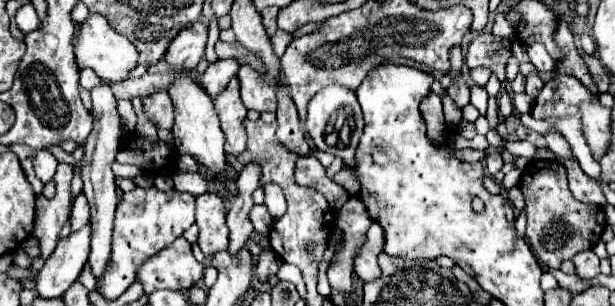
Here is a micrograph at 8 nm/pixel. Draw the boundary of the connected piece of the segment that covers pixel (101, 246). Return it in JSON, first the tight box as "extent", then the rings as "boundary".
{"extent":[82,84,122,278],"boundary":[[[108,84],[96,86],[90,90],[92,94],[92,114],[94,114],[94,128],[86,140],[86,154],[84,154],[84,166],[82,166],[82,180],[84,180],[84,194],[88,198],[90,206],[90,224],[92,224],[92,240],[90,240],[90,256],[88,262],[92,266],[94,278],[102,278],[106,264],[110,260],[110,244],[112,244],[112,226],[114,226],[114,210],[118,204],[116,198],[116,184],[114,174],[110,170],[110,164],[116,158],[116,152],[122,146],[122,128],[120,128],[120,114],[116,110],[116,98],[112,96],[112,90]]]}

